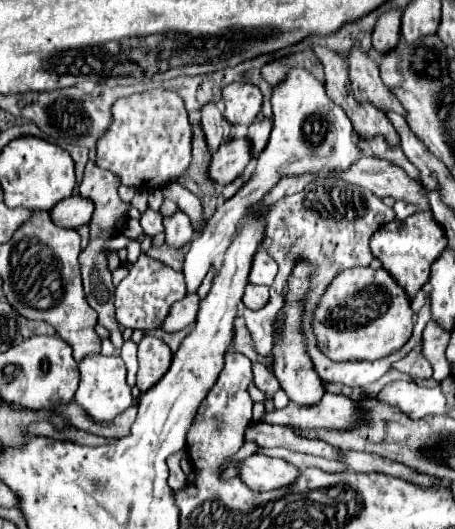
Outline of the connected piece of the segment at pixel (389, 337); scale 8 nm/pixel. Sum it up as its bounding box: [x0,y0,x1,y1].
[312,267,410,361]

